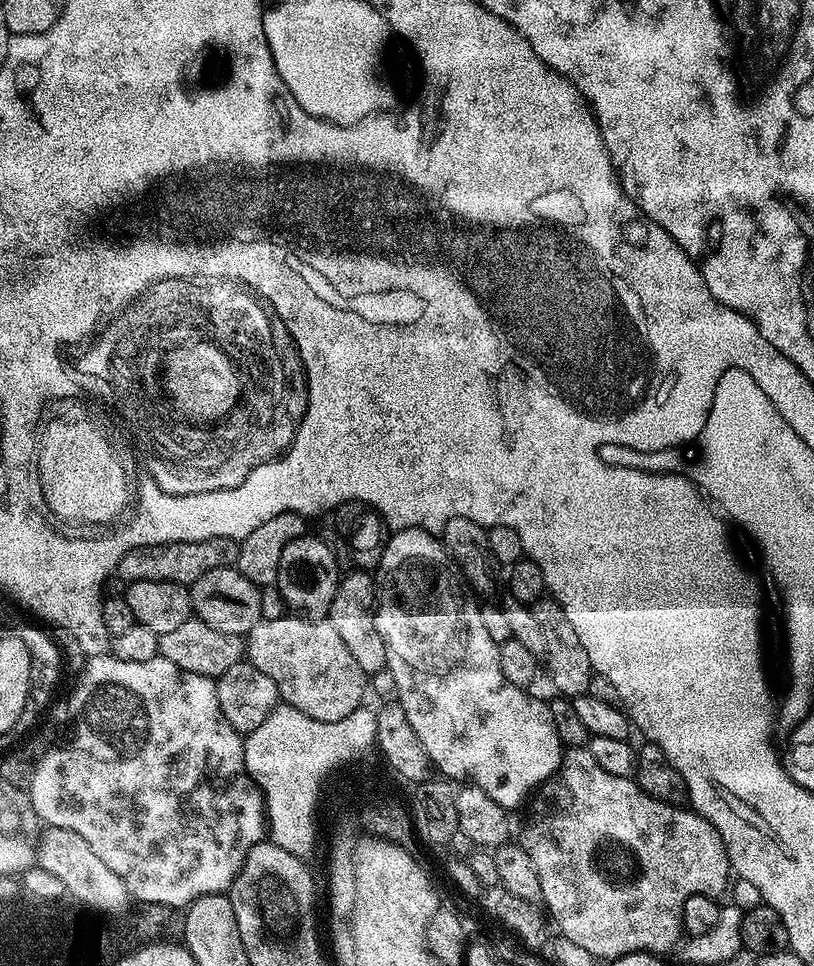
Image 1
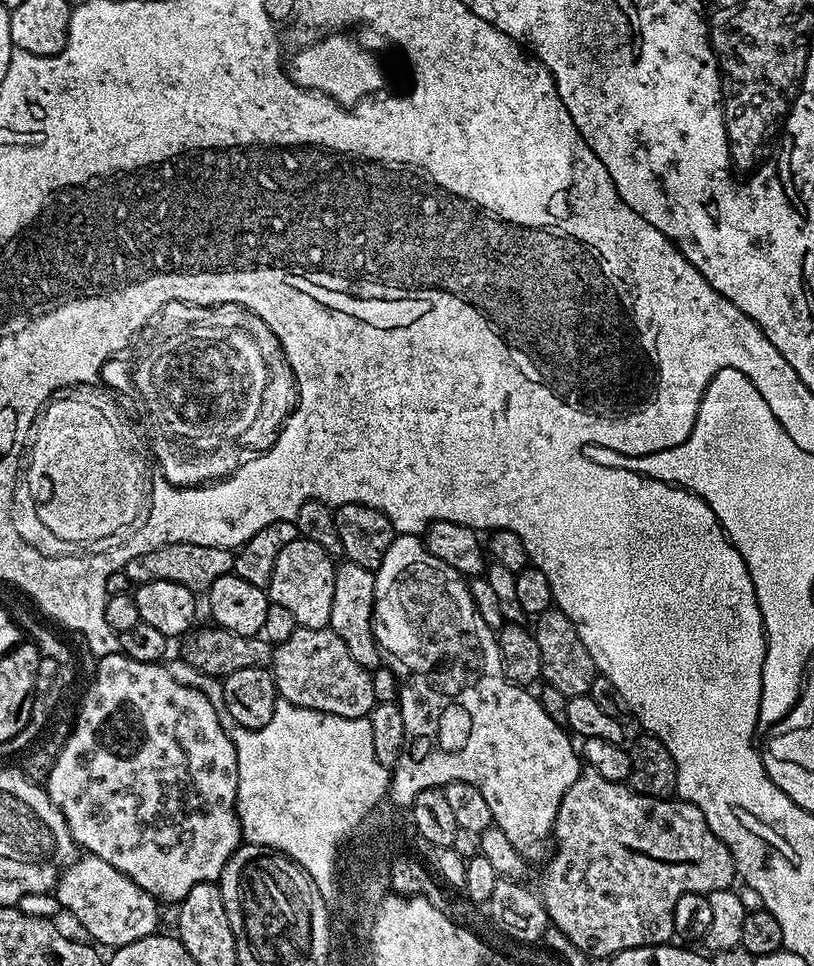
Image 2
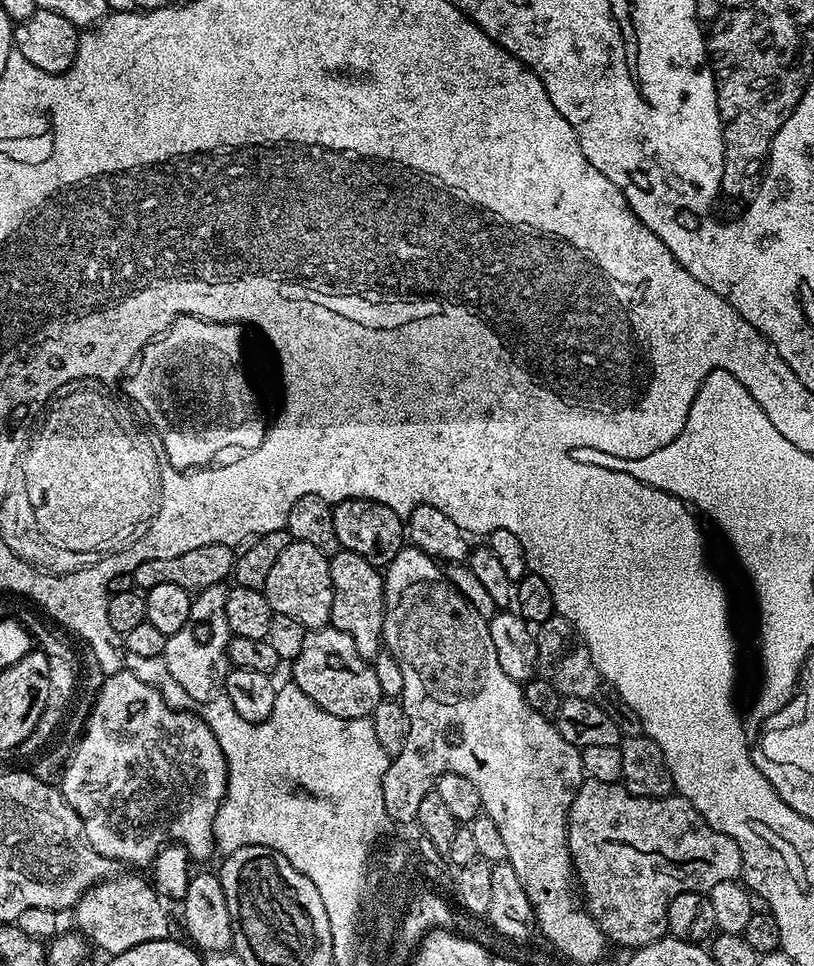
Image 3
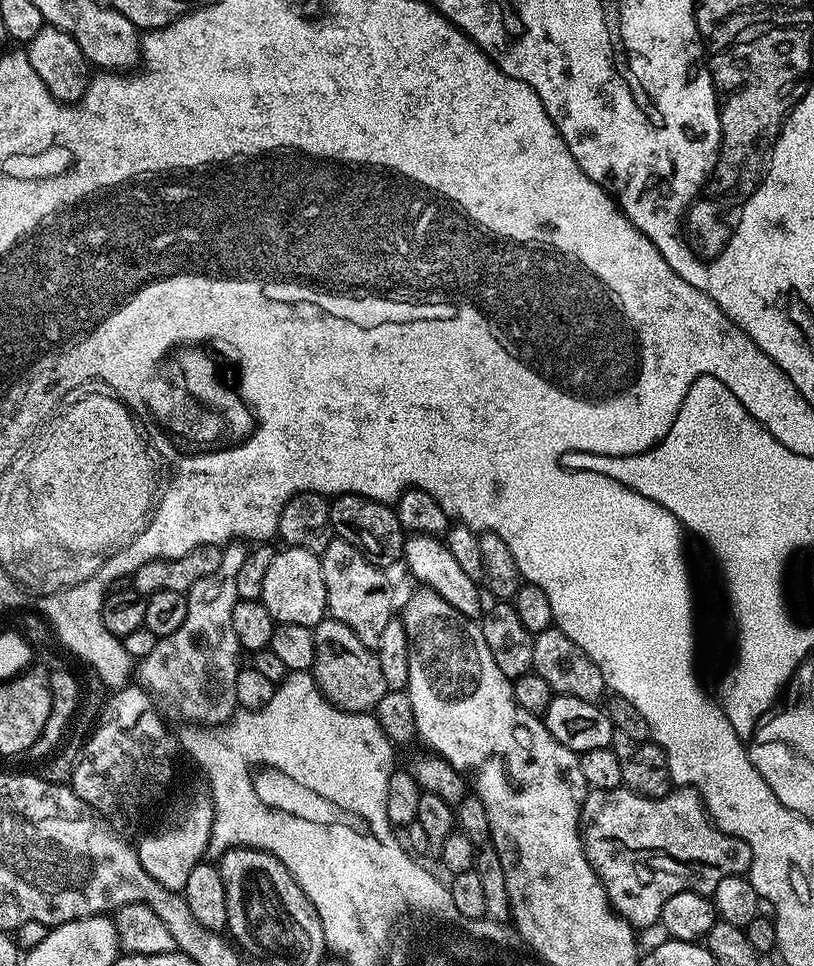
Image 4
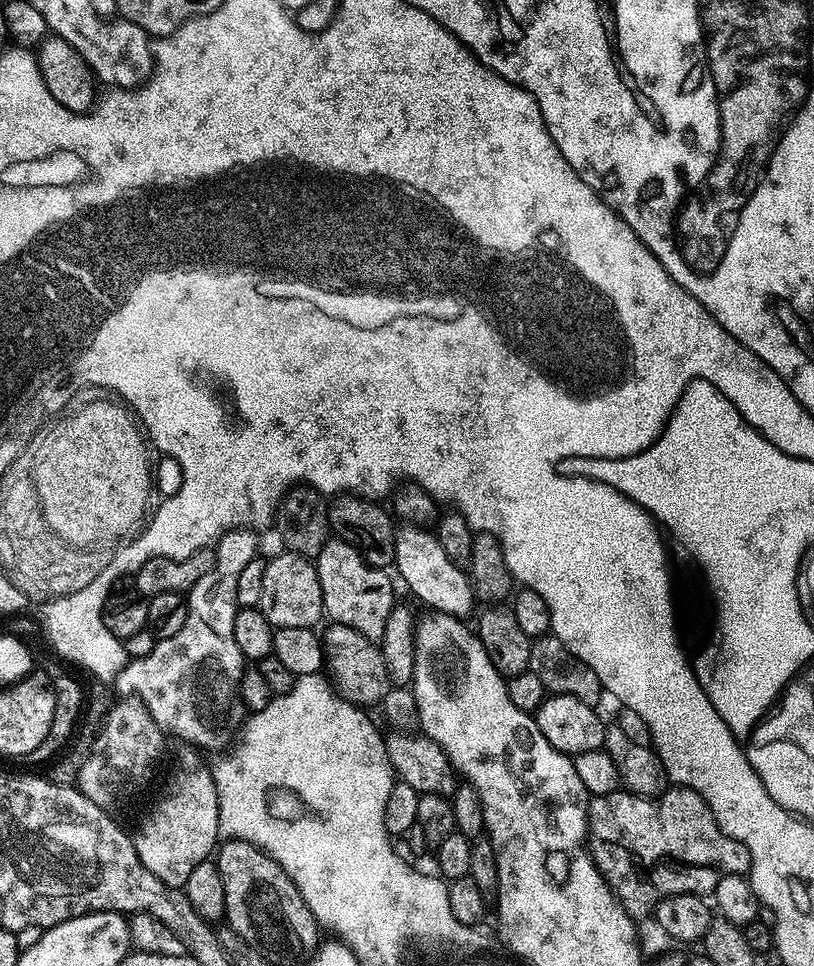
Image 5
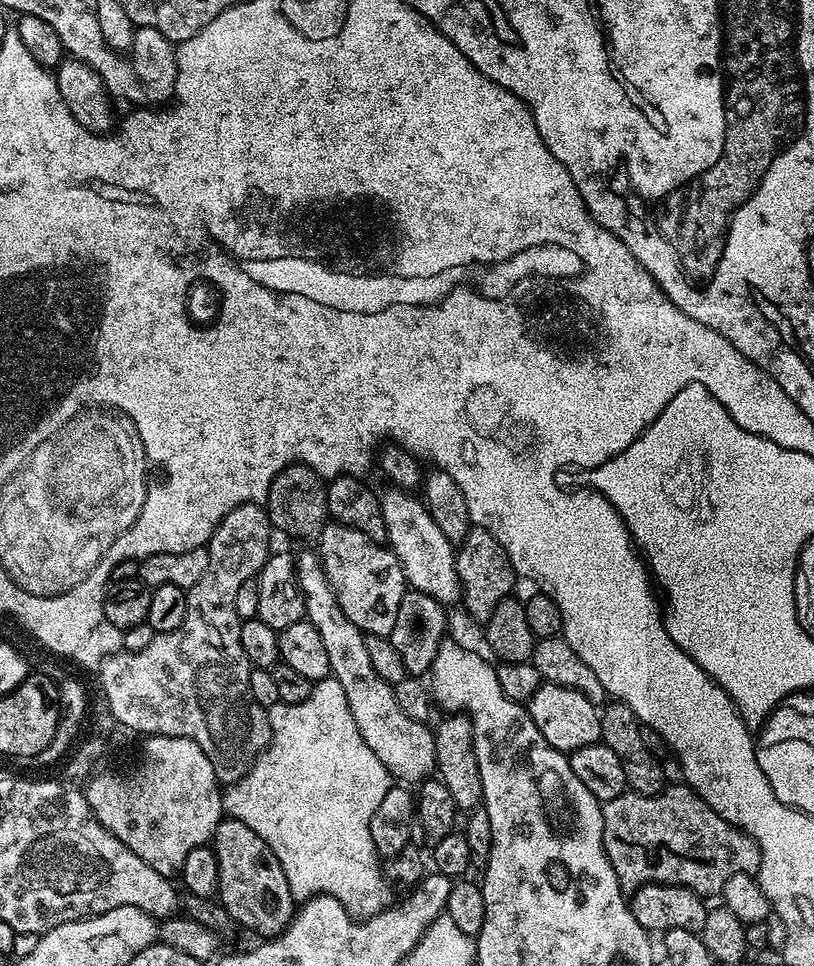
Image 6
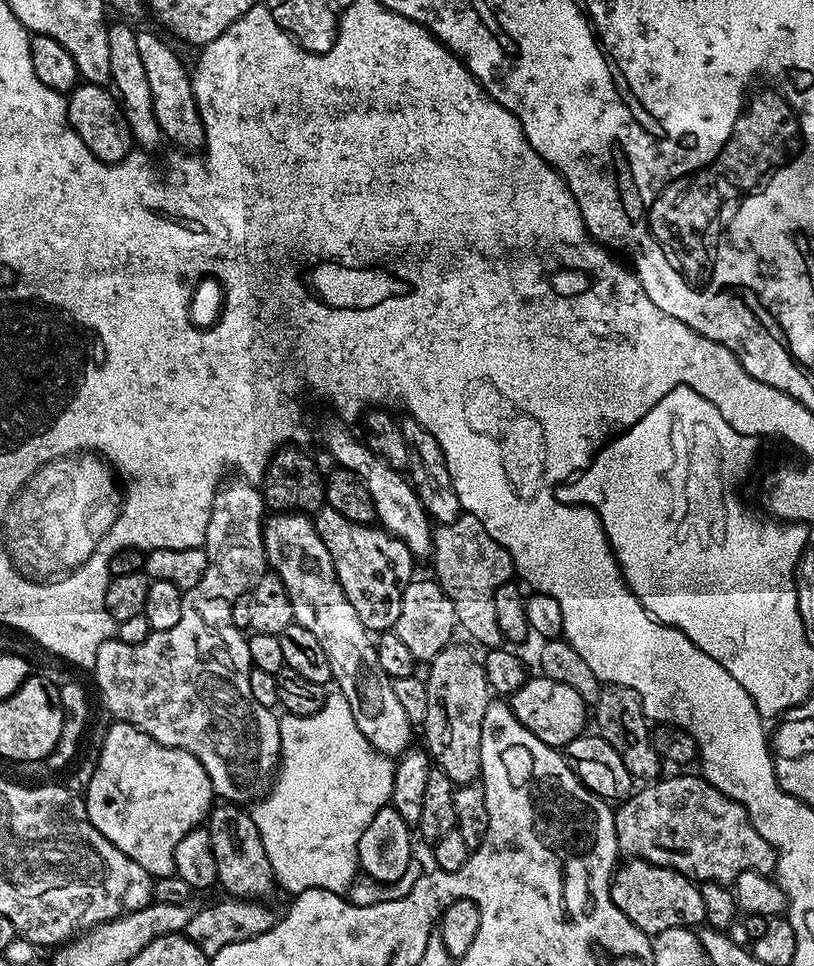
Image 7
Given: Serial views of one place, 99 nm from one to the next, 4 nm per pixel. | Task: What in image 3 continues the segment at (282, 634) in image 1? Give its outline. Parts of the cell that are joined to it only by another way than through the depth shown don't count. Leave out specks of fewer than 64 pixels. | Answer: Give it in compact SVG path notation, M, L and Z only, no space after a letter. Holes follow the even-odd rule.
M331 626L305 631L302 650L298 653L298 658L291 661L290 668L292 668L291 683L296 684L298 690L302 690L302 694L306 694L306 698L310 698L310 702L322 706L322 710L326 710L326 714L334 714L338 718L363 720L371 717L382 698L378 686L378 674L374 674L371 663L364 660L362 654L358 654L350 634L342 634L342 630Z

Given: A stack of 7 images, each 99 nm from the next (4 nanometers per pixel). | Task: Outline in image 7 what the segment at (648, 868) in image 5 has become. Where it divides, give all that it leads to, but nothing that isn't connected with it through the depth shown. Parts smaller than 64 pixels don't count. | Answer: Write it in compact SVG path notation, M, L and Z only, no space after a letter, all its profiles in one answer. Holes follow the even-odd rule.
M695 775L657 779L641 787L641 792L633 791L615 809L621 853L674 870L693 882L728 886L743 872L772 876L776 851L754 830L744 807L710 786L703 775Z

